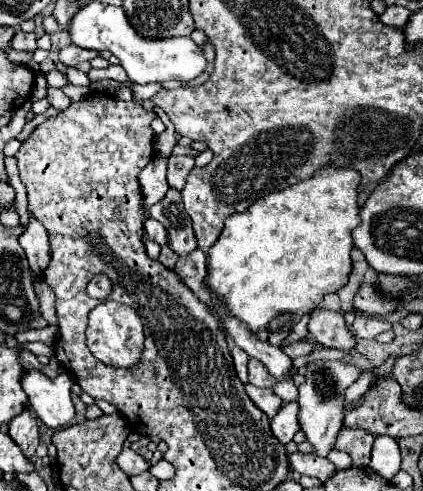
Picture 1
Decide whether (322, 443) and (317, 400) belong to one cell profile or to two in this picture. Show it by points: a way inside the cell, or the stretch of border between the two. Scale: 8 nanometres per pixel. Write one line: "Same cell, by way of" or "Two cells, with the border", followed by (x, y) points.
Same cell, by way of (319, 442), (313, 410)

